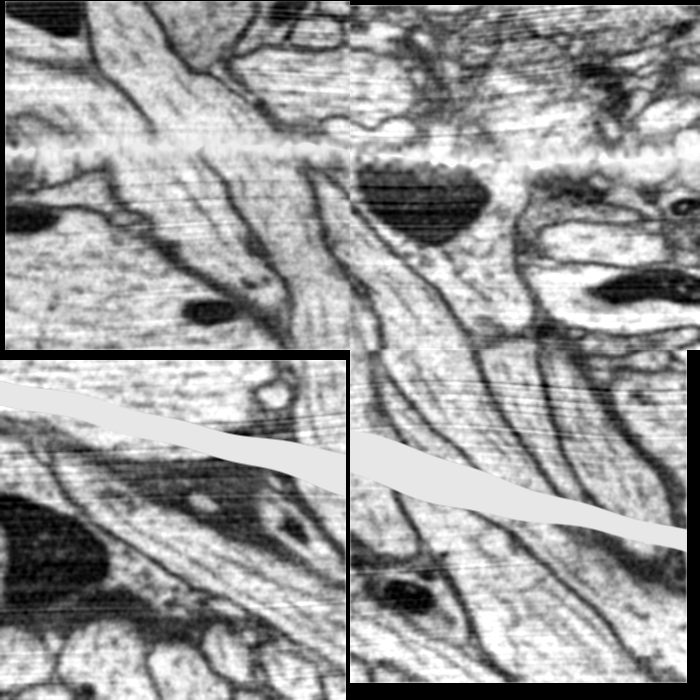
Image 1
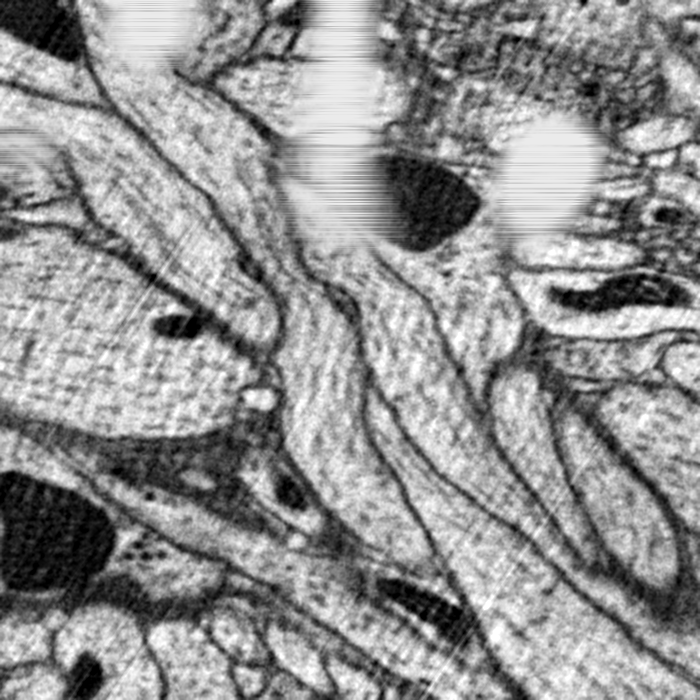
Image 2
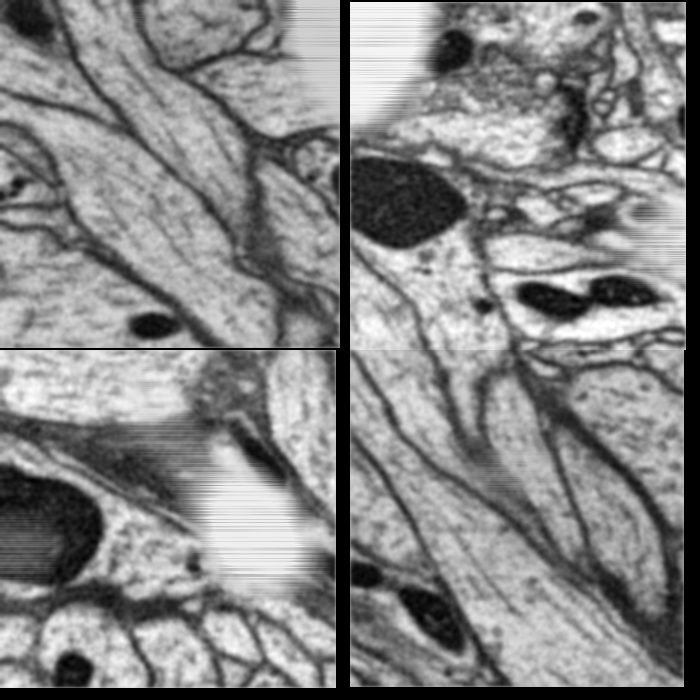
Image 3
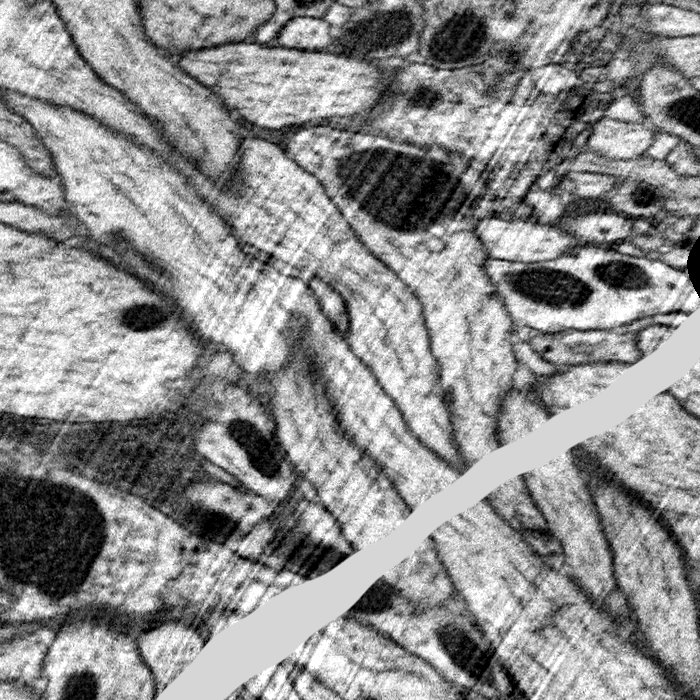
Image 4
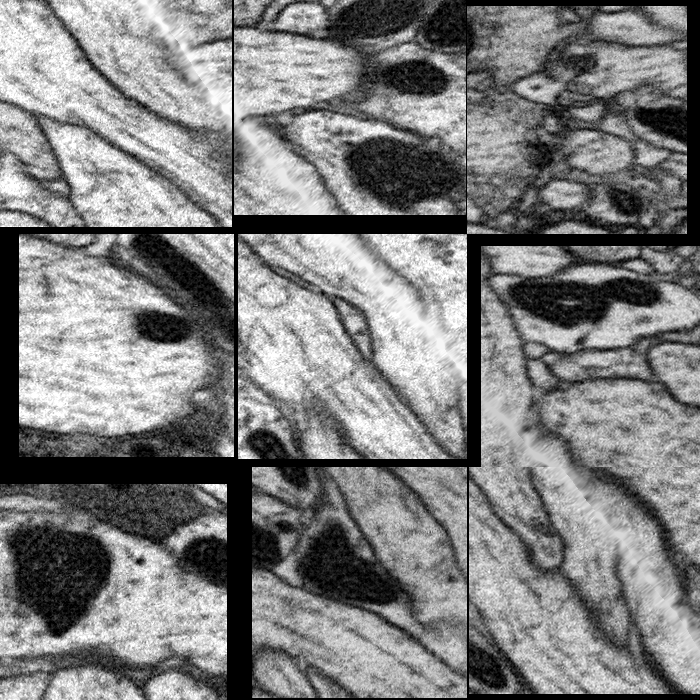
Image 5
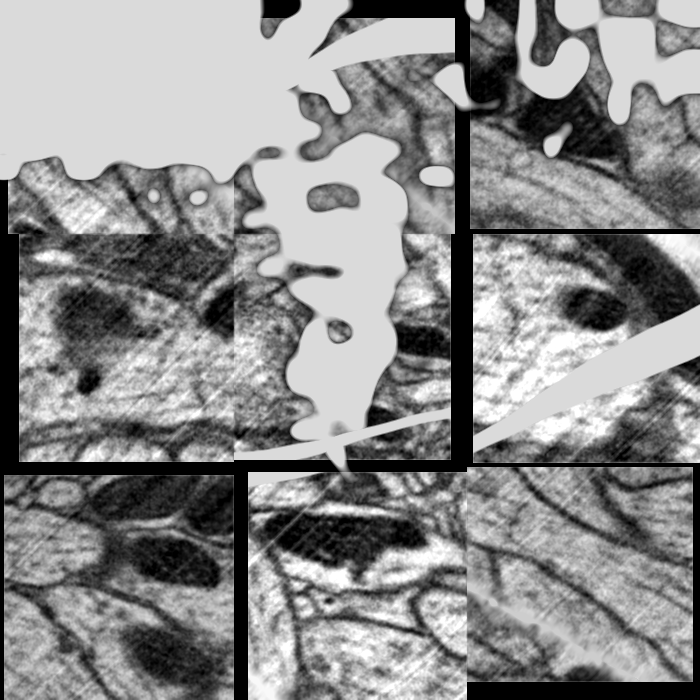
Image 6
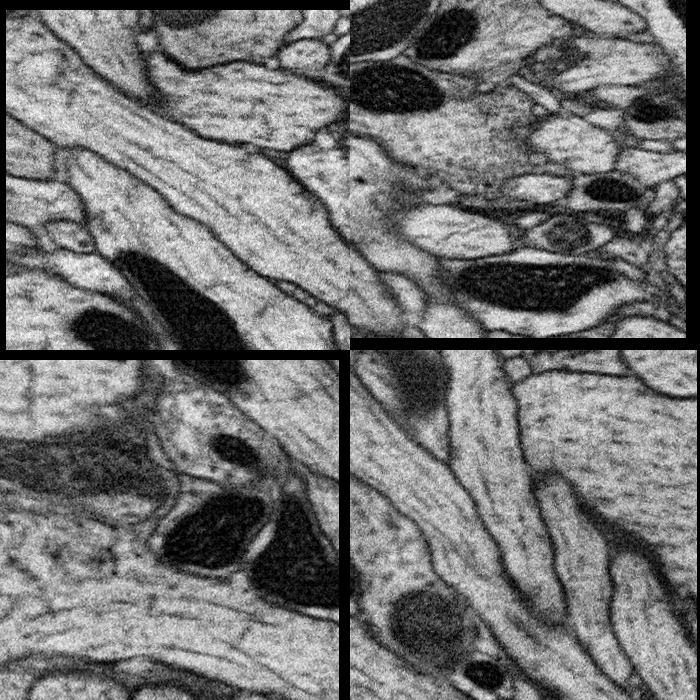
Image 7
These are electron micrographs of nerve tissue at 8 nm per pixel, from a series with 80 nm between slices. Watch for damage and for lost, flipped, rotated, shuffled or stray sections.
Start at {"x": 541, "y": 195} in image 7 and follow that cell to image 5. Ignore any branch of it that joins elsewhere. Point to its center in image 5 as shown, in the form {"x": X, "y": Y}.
{"x": 560, "y": 195}

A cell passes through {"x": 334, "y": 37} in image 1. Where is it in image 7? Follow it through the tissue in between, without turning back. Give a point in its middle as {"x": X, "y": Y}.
{"x": 312, "y": 55}

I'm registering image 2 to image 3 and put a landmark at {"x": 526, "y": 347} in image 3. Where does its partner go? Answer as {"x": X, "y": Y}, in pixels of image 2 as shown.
{"x": 540, "y": 346}

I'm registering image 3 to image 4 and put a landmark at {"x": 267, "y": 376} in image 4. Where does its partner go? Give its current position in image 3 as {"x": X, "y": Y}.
{"x": 263, "y": 376}

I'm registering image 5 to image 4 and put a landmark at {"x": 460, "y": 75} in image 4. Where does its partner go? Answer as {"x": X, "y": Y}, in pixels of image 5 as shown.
{"x": 459, "y": 58}

